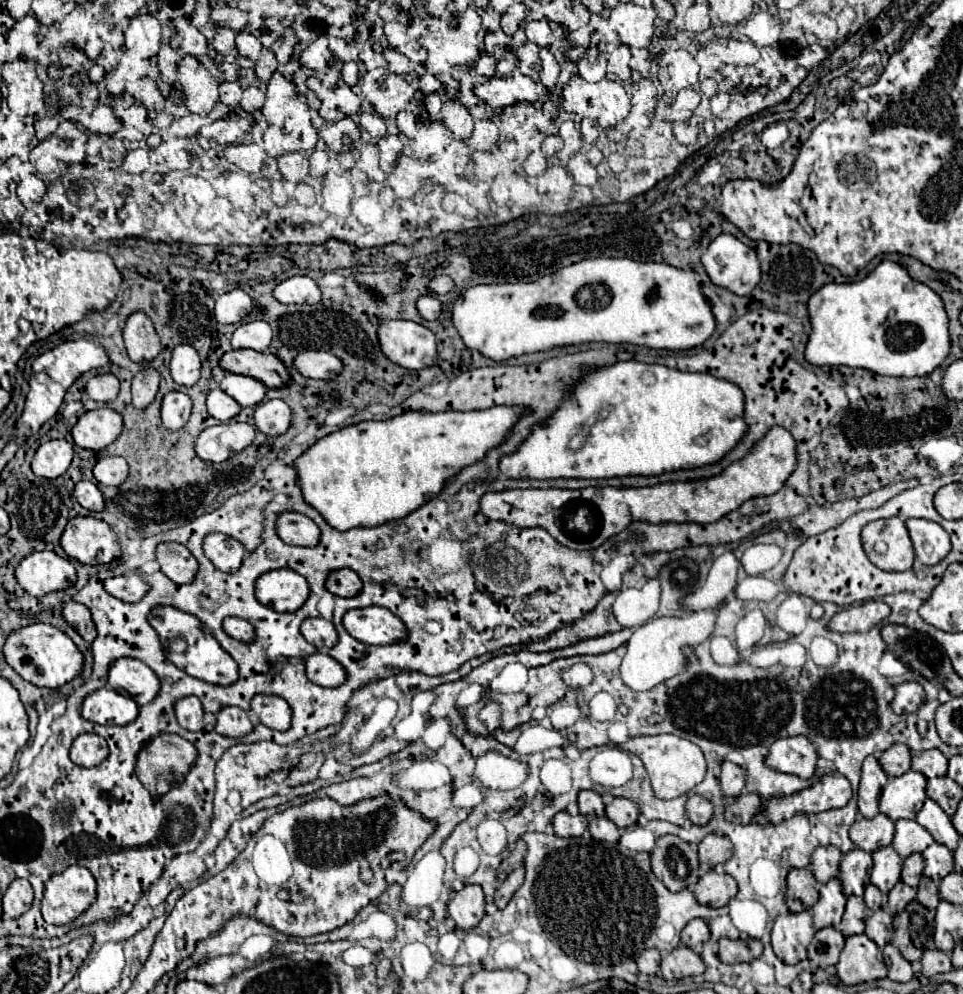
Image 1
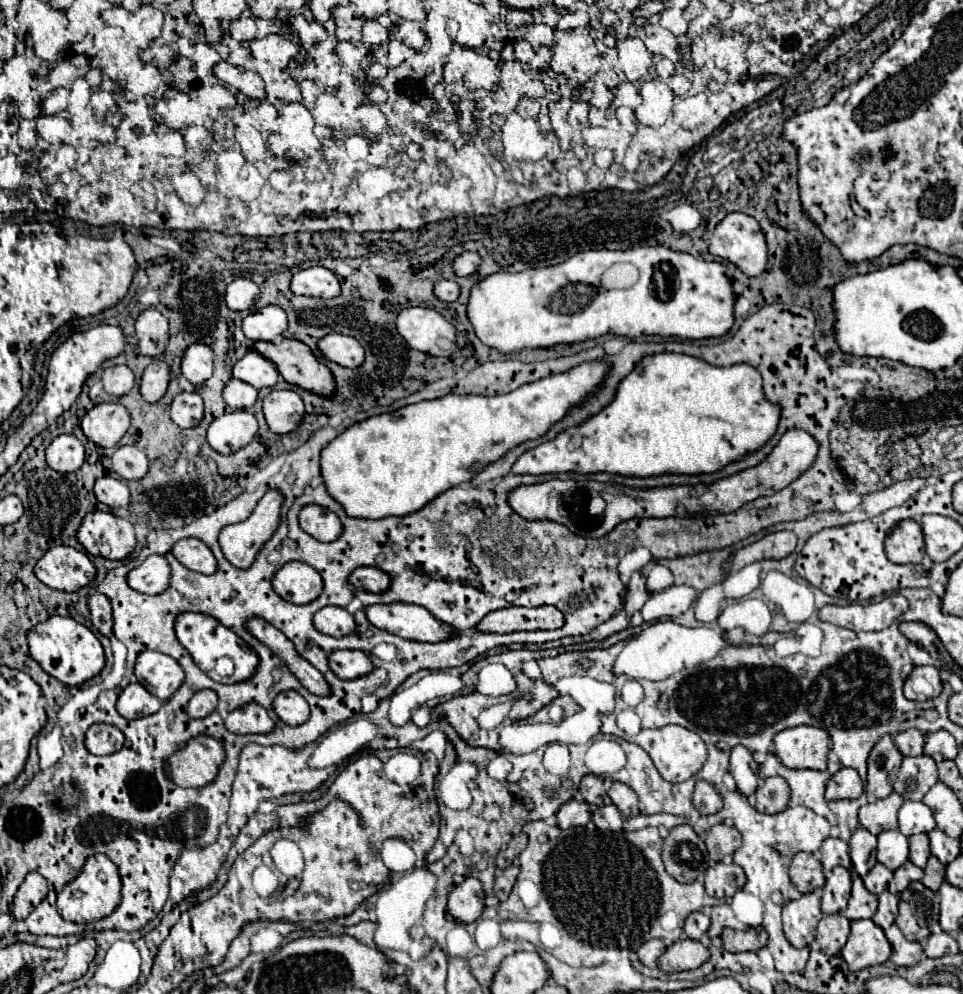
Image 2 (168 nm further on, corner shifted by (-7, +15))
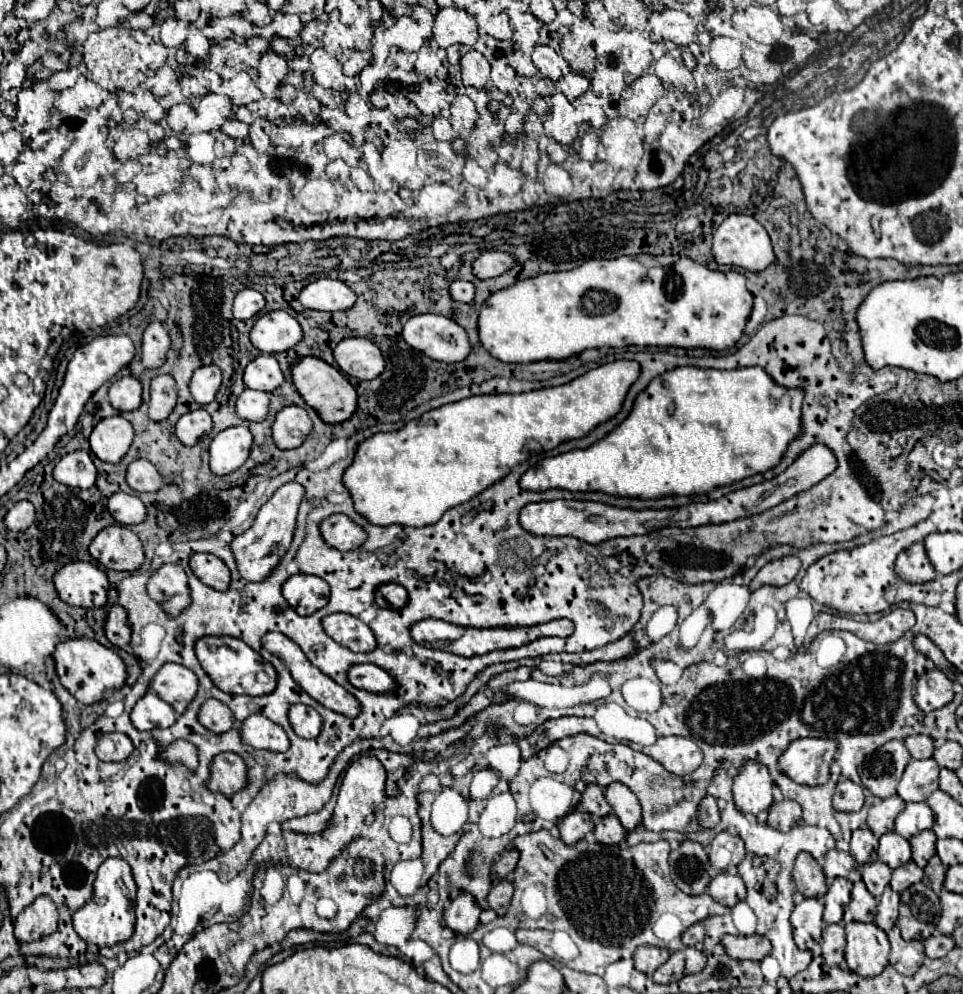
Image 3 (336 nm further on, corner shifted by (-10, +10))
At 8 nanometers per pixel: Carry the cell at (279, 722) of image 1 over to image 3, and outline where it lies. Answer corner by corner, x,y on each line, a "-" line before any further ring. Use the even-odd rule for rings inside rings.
301,703
291,705
291,709
289,709
289,723
291,723
293,731
299,737
305,737
305,739
317,737
319,729
321,729
321,717
319,717
319,713
313,707
301,705

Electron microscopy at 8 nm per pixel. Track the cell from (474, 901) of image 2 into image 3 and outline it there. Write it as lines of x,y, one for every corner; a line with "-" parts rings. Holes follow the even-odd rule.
463,891
457,895
457,899
451,901
449,909
445,911
445,923
455,933
467,935
479,925
479,915
481,915
479,903
475,901
475,897
471,893

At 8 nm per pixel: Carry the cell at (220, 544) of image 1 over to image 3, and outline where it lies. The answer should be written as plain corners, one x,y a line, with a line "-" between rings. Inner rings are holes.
285,483
283,487
279,487
273,497
259,509
253,525
237,535
231,541
231,551
233,557
237,561
237,569
241,573
243,579
247,581
263,581
271,569
279,563
279,559
285,555
285,551
291,545
293,539
293,531
295,531
295,517
297,517
297,507
303,499
303,487
299,483

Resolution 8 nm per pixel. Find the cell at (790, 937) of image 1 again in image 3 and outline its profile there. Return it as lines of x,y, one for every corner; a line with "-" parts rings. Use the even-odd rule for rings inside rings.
803,899
791,913
793,939
799,949
813,949
821,941
823,903
819,899

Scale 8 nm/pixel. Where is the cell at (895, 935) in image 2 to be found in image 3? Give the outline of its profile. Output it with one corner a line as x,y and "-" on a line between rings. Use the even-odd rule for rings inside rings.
895,925
889,933
891,943
891,957
889,963
901,973
901,975
913,975
925,959
923,943
921,941
905,941
899,933
899,927

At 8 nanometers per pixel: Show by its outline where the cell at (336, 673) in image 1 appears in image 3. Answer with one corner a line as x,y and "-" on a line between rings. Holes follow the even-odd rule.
373,663
351,665
347,671
347,679
353,687
373,693
387,693
387,689
395,689
395,681
391,679
391,675

